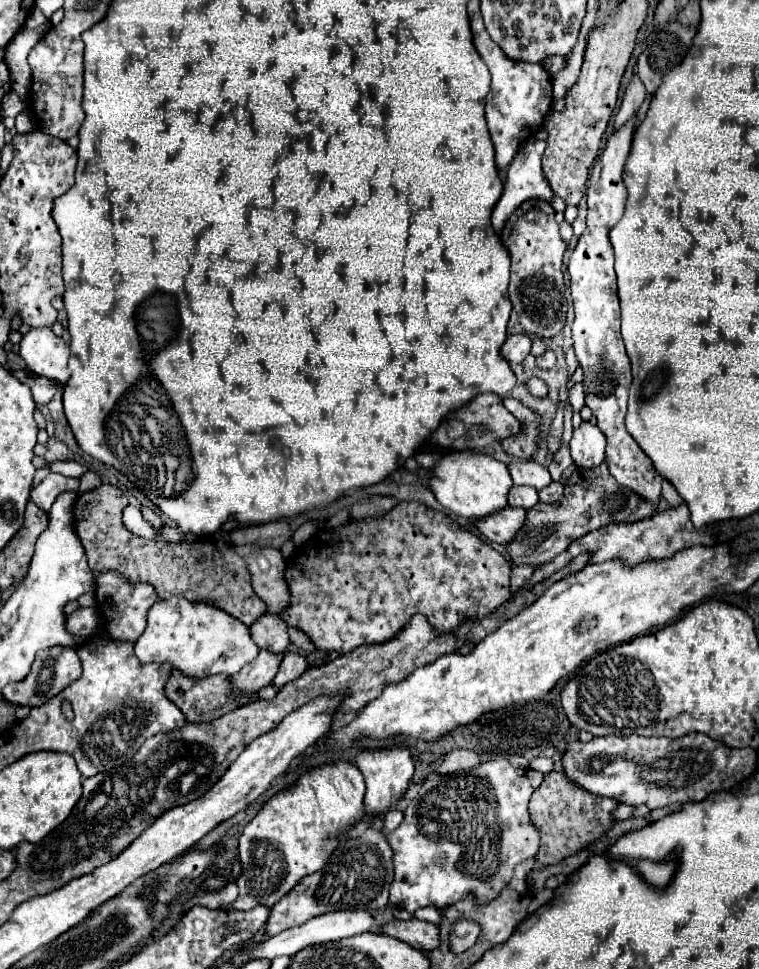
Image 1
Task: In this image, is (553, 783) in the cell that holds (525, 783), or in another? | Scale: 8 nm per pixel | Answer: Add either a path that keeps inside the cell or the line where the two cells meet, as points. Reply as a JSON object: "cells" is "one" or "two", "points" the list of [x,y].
{"cells":"two","points":[[535,857],[540,847],[540,835],[536,827],[531,823],[528,804],[534,790],[542,784],[545,775]]}

